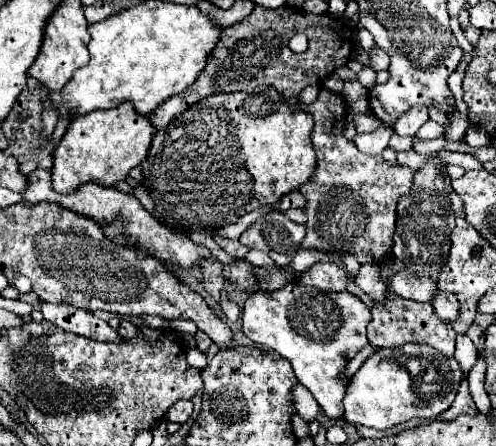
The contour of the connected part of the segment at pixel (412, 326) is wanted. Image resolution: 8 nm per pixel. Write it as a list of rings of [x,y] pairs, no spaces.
[[[385,293],[385,303],[373,303],[371,307],[373,321],[367,327],[367,337],[373,347],[401,347],[405,343],[425,343],[437,351],[441,351],[445,357],[451,357],[455,353],[455,331],[453,327],[443,321],[431,303],[421,301],[409,301],[395,293]]]

